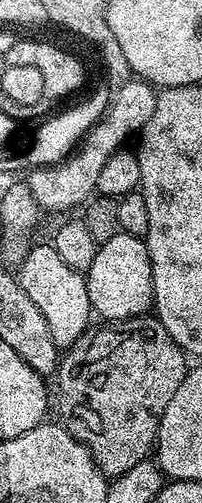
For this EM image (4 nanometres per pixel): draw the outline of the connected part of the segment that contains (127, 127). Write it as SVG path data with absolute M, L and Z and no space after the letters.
M131 77L111 97L107 110L99 121L83 136L74 153L50 165L36 167L26 176L26 183L33 191L40 208L47 211L67 211L70 207L82 208L96 194L97 177L105 169L105 161L124 146L127 138L138 136L143 126L153 117L157 91L146 79Z

